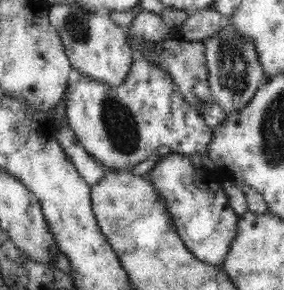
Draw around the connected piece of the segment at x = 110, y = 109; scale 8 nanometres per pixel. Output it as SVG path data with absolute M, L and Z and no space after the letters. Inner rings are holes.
M143 54L133 57L129 75L119 87L105 85L80 73L76 86L67 87L63 98L67 100L67 124L83 147L106 170L130 171L161 145L187 156L208 155L212 129L205 124L198 110L185 101L168 70L152 63Z

